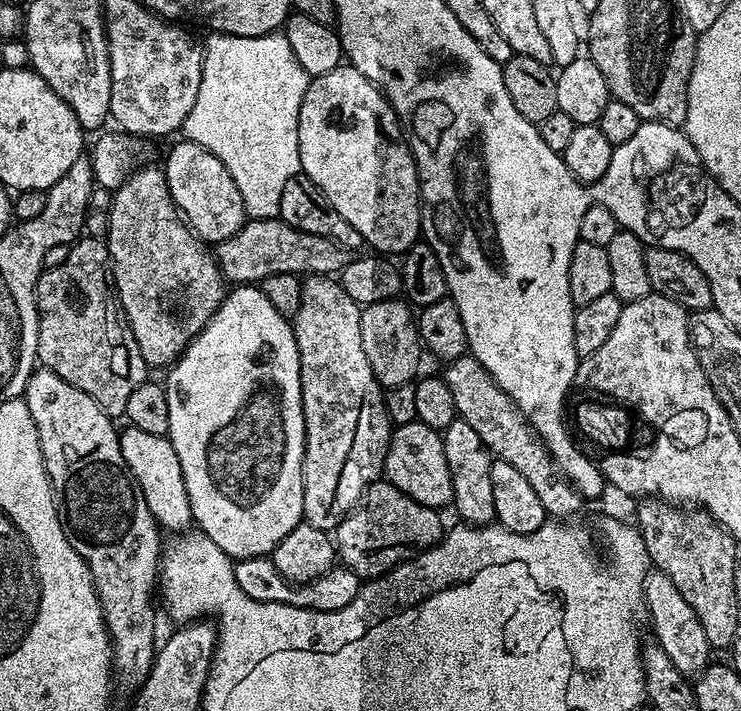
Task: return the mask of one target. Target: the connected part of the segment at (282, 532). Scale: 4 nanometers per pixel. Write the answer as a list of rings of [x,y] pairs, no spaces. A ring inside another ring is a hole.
[[[236,286],[225,295],[218,310],[208,320],[208,325],[194,337],[191,344],[184,349],[180,359],[167,369],[168,380],[164,384],[166,406],[170,406],[170,426],[167,437],[174,446],[174,454],[178,454],[178,462],[182,466],[182,478],[186,486],[186,494],[190,502],[190,510],[195,527],[218,546],[233,561],[249,560],[259,556],[271,557],[272,552],[294,530],[294,526],[302,523],[302,458],[304,457],[304,411],[302,410],[302,386],[300,385],[300,359],[298,346],[292,333],[289,317],[278,314],[274,306],[266,299],[266,294],[258,286]]]

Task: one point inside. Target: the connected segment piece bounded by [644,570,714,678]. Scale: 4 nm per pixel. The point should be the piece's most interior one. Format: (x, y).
(677, 630)

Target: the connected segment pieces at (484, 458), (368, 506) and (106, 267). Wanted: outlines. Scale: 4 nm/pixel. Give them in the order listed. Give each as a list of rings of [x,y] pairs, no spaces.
[[[456,419],[443,429],[444,449],[446,450],[446,466],[450,466],[452,479],[452,504],[459,519],[465,524],[488,526],[496,520],[494,510],[494,486],[490,486],[490,466],[493,455],[487,446],[478,438],[478,434],[466,421]]]
[[[377,478],[365,490],[364,499],[334,529],[339,563],[361,578],[383,576],[396,565],[413,560],[440,543],[446,531],[440,516],[437,509],[422,506],[422,502],[414,502],[414,498],[402,494],[388,479]]]
[[[81,238],[69,247],[62,266],[45,268],[36,284],[36,309],[40,315],[37,361],[58,374],[58,378],[70,382],[70,386],[78,386],[82,394],[90,394],[90,398],[94,398],[108,416],[123,417],[126,398],[130,398],[130,394],[149,379],[150,366],[142,358],[142,350],[138,350],[138,342],[122,315],[120,301],[114,291],[107,243]]]

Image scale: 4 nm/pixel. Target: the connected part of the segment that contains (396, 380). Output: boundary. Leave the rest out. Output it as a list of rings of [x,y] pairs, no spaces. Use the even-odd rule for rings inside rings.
[[[400,298],[374,302],[361,307],[360,321],[362,350],[366,350],[370,370],[374,370],[374,378],[381,388],[387,390],[399,384],[409,383],[417,375],[416,367],[420,364],[420,352],[422,353],[418,320],[413,309]]]

